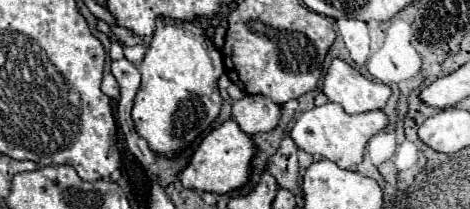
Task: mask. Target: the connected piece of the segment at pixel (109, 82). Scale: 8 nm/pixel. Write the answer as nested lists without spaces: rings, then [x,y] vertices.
[[[108,72],[108,74],[104,74],[104,78],[102,78],[102,92],[104,92],[106,96],[110,96],[110,98],[118,100],[118,94],[120,94],[120,90],[118,90],[116,78],[114,78],[110,72]]]

